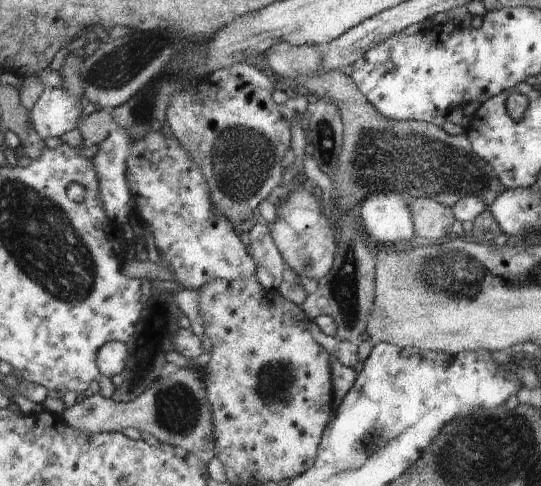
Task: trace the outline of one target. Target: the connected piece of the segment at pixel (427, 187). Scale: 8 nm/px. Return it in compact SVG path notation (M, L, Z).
M278 42L264 52L263 59L267 69L277 77L289 78L290 82L296 81L298 86L310 90L312 99L324 96L338 106L343 121L343 144L332 183L339 191L334 198L336 207L343 214L376 190L404 192L408 200L432 198L446 206L455 206L468 195L484 195L484 203L488 207L499 196L501 184L492 166L474 152L471 137L466 132L451 135L440 126L383 116L360 92L351 76L346 76L343 70L322 70L321 47Z

